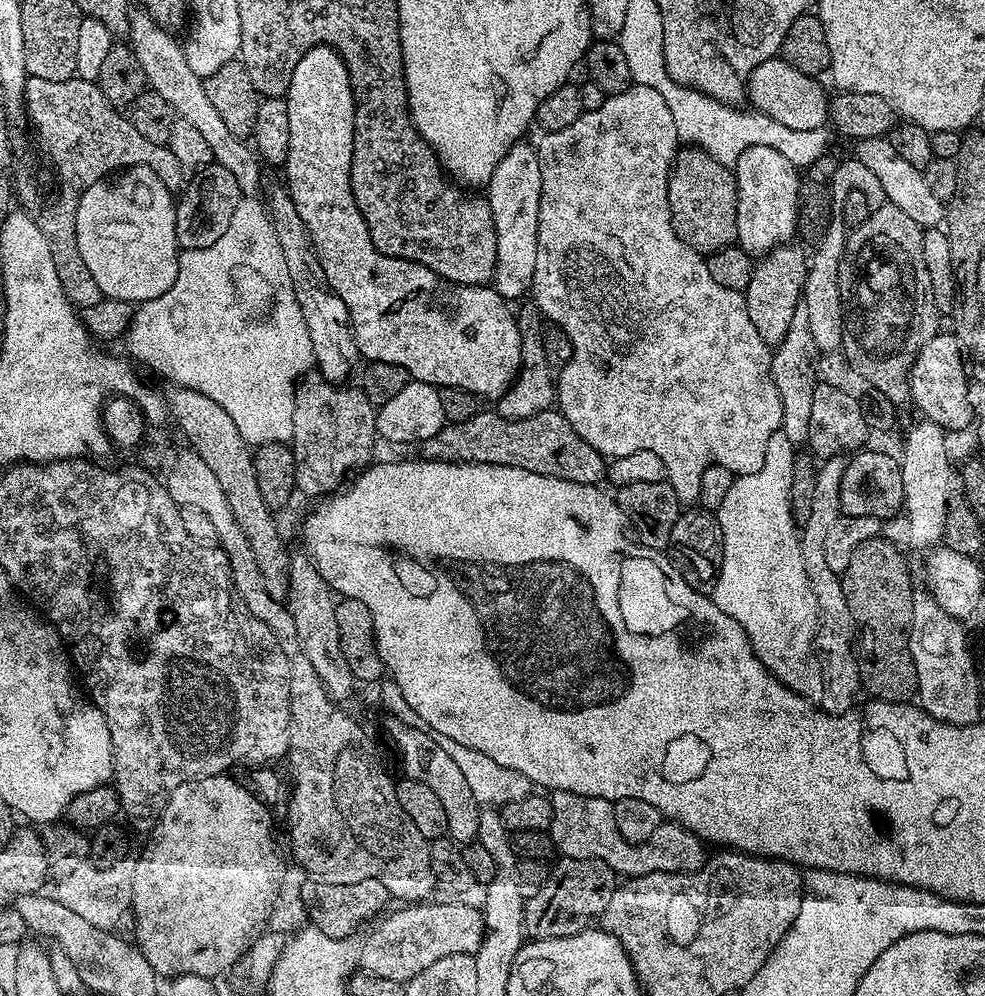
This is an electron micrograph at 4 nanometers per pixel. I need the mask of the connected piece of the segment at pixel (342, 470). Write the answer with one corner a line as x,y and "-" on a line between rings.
319,374
305,375
299,381
290,447
294,454
296,487
302,496
329,495
345,483
346,472
357,471
373,459
372,447
378,444
377,405
369,402
359,387
347,386
344,382
324,380

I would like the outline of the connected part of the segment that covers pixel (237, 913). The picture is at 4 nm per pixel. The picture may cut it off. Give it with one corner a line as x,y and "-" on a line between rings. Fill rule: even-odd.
221,774
219,776
203,776
190,782
182,782
170,794
168,804
162,810
155,828
147,837
148,845
144,848
141,856
135,857
133,876
133,900
130,916
136,919
136,937
134,943
140,949
141,954
150,962
150,966
156,971
157,977
175,978
186,974
198,974
199,972
220,972
220,968
228,968
236,956
248,947
255,949
258,943
256,932
262,923
262,914
268,913
268,896
272,893
270,876
268,876
268,860
266,859
274,851
275,831
269,829
268,815
261,804
253,799
245,785
239,780
231,780
231,775
-
236,860
244,860
240,868
236,868

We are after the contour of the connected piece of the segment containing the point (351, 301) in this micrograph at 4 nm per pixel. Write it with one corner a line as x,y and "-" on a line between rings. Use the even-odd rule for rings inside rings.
319,44
310,50
306,50
306,54
302,54
298,66
294,66
294,74
290,78
286,99
288,101
288,113
290,114
290,150
288,151
288,162
286,165
286,171
288,171
286,189
293,198
294,206
297,207
298,215
302,218
302,222
305,223
306,230
309,231
309,236
312,239
313,246
316,248
317,256
321,260
323,270
326,272
327,281
333,290
337,292
342,302
345,303
346,310
349,311
349,322
352,324
353,337
357,342
359,355
368,362
377,360
378,362
390,362
394,366
402,366
408,371
411,379
421,380
427,384
435,384
439,389
461,388
471,392
477,398
483,398
483,396
499,398
503,396
505,390
515,382
516,375
520,369
520,363
522,362
522,350
520,349
522,346
522,334
518,330
517,313
514,311
513,305
505,300
503,296
496,293
495,288
491,286
483,284
455,284
438,274
434,274
434,270
430,270
418,262
382,254
374,246
374,242
370,238
370,230
358,210
358,202
354,202
354,194
350,186
350,162
352,161
352,147
354,146
356,103
354,102
354,94
350,86
350,74
346,70
346,62
342,62
339,54
325,44

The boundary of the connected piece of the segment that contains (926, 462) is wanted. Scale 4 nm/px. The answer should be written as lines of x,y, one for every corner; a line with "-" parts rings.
921,419
904,440
904,456
899,457
904,491
903,511
908,511
908,532
916,544
940,544
944,538
948,497
954,491
952,464
948,461
948,440
945,429

